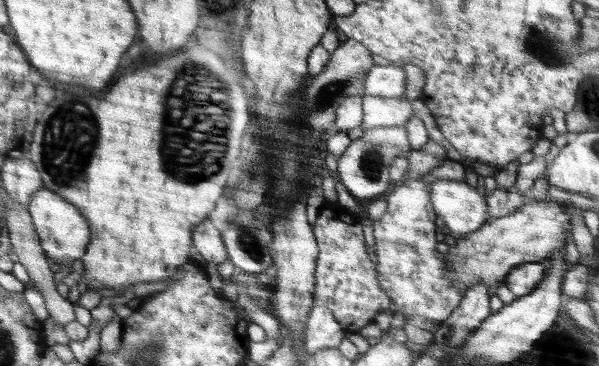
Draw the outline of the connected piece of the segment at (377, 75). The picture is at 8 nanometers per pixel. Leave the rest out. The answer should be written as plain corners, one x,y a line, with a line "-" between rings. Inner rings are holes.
374,65
366,75
363,95
401,98
406,92
406,74
398,66

